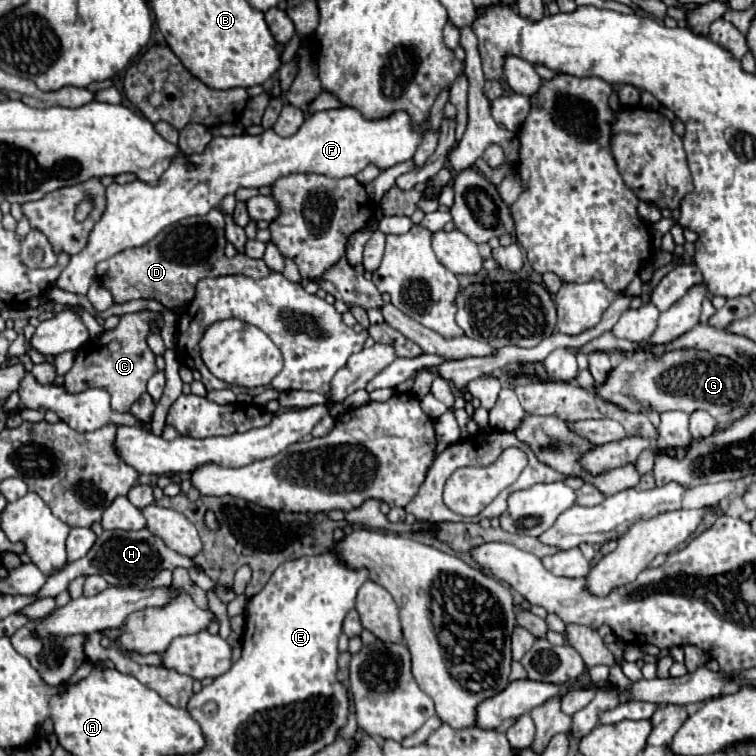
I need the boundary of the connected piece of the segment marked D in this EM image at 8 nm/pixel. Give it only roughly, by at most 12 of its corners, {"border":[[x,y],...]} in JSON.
{"border":[[224,214],[184,218],[98,262],[116,304],[190,302],[202,278],[270,274],[224,256]]}

